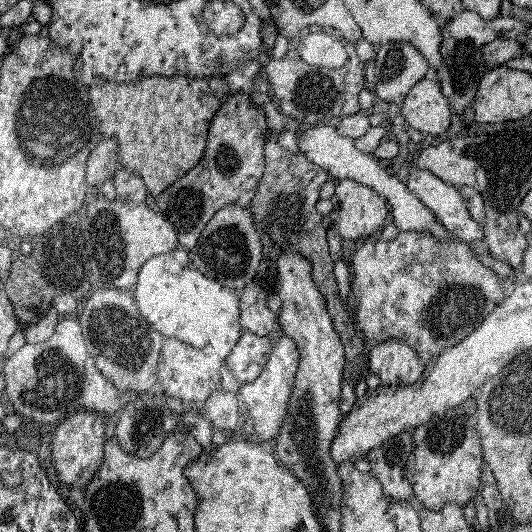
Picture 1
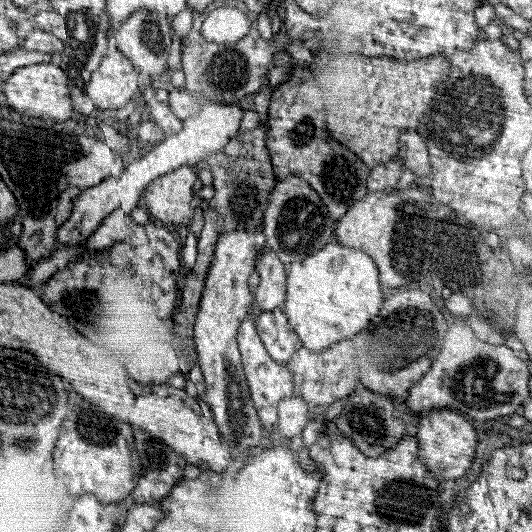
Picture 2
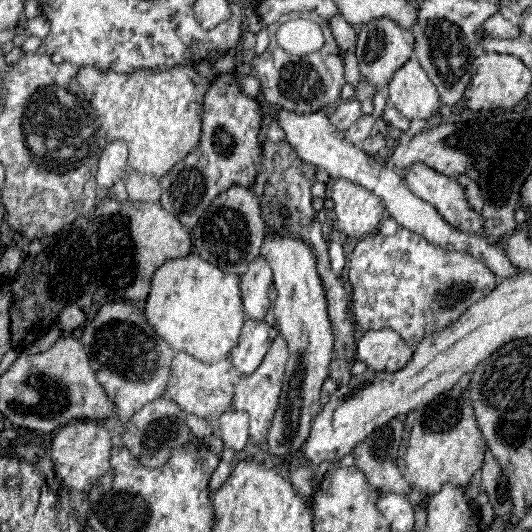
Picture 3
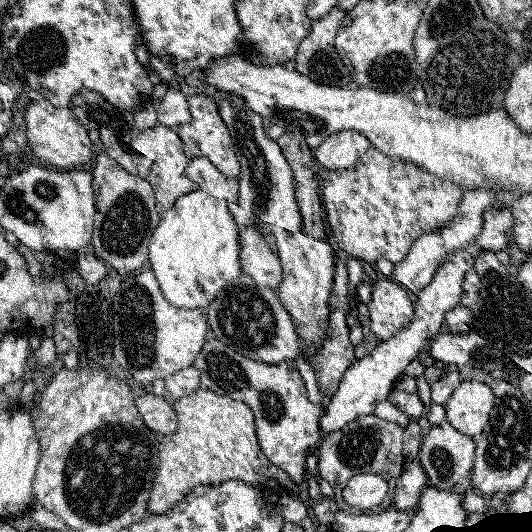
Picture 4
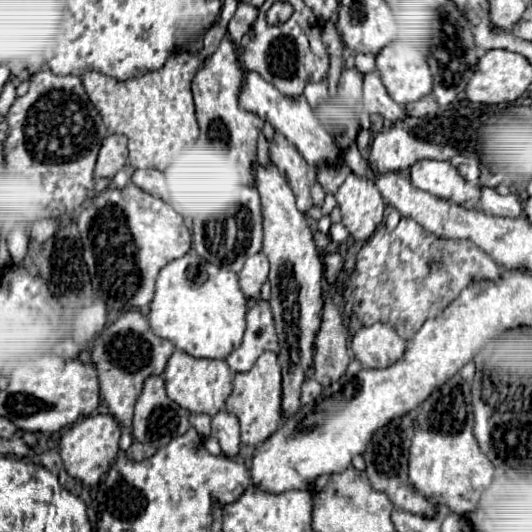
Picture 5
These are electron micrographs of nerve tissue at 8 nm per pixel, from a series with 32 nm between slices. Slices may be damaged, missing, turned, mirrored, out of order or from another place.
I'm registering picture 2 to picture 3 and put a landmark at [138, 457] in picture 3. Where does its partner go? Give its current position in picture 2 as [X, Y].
[388, 445]

